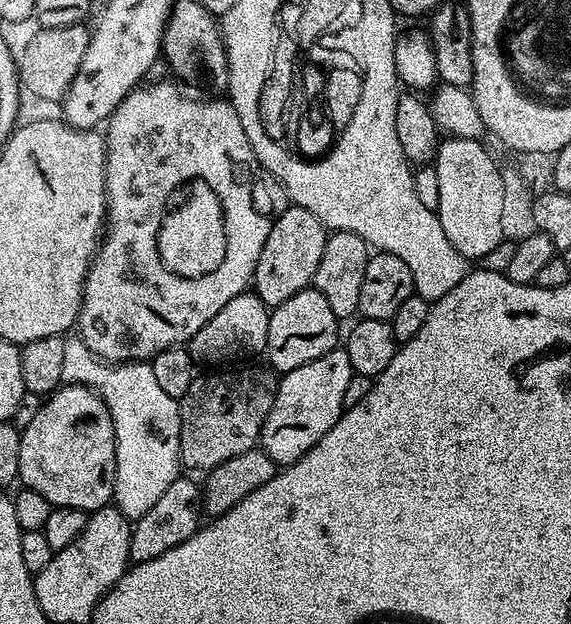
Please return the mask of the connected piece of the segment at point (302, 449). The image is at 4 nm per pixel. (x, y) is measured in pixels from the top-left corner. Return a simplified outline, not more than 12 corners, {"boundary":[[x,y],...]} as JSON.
{"boundary":[[336,348],[286,371],[258,445],[292,466],[345,409]]}

